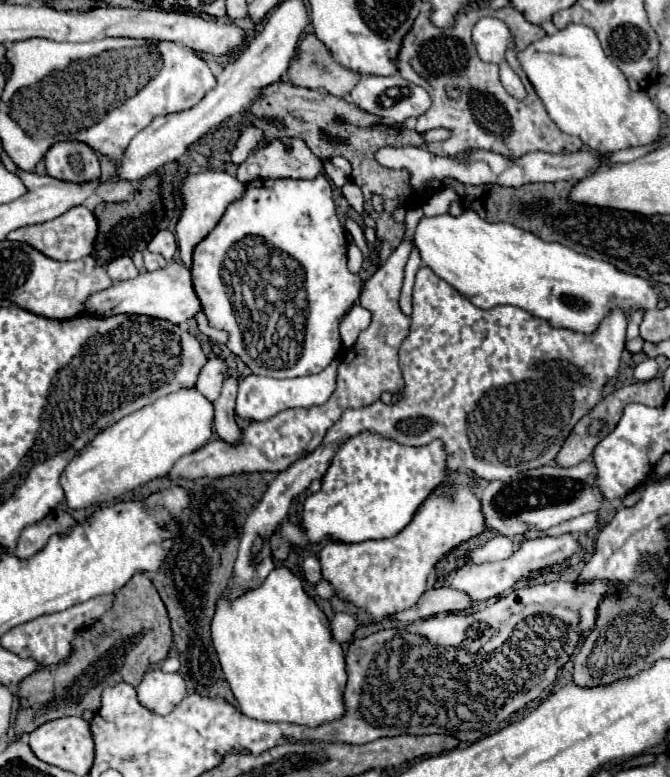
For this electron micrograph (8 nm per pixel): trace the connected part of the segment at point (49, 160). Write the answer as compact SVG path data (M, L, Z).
M54 142L44 160L48 174L60 180L86 182L100 176L98 154L90 146L84 146L84 142Z

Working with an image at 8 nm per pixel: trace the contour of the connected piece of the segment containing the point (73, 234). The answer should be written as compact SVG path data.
M76 206L76 208L68 210L66 214L62 214L56 220L12 230L8 234L8 240L26 242L26 244L34 246L38 252L42 252L44 256L52 258L52 260L78 260L78 258L84 258L84 256L92 254L94 240L96 240L96 230L98 230L98 222L96 222L94 214L86 206Z

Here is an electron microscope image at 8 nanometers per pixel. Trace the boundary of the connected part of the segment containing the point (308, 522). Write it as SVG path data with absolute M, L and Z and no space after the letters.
M362 432L340 446L328 472L322 478L322 490L310 494L304 502L302 528L282 524L270 538L272 556L286 560L288 546L322 542L328 538L340 542L364 542L396 536L412 518L428 494L446 480L446 452L440 440L428 446L412 448L378 434Z

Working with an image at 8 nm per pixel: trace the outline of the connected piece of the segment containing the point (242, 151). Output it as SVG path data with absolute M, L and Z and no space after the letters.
M246 128L242 132L242 136L238 138L236 148L232 150L232 164L242 164L246 160L246 156L250 156L262 142L262 132L258 128Z

